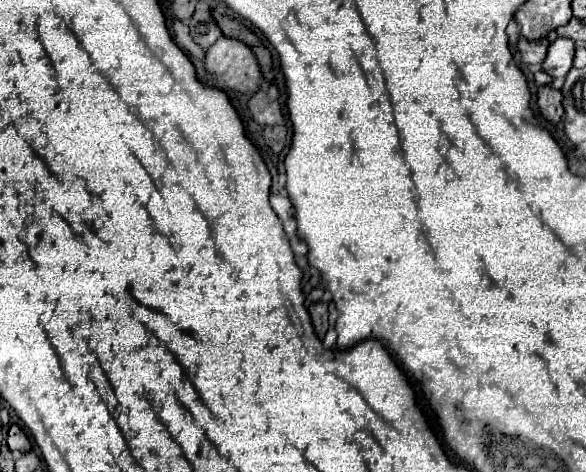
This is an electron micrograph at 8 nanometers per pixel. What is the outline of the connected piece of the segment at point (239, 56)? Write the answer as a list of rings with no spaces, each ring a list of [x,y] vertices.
[[[220,37],[206,53],[206,71],[222,77],[224,87],[256,93],[260,87],[260,65],[248,45],[232,37]]]

